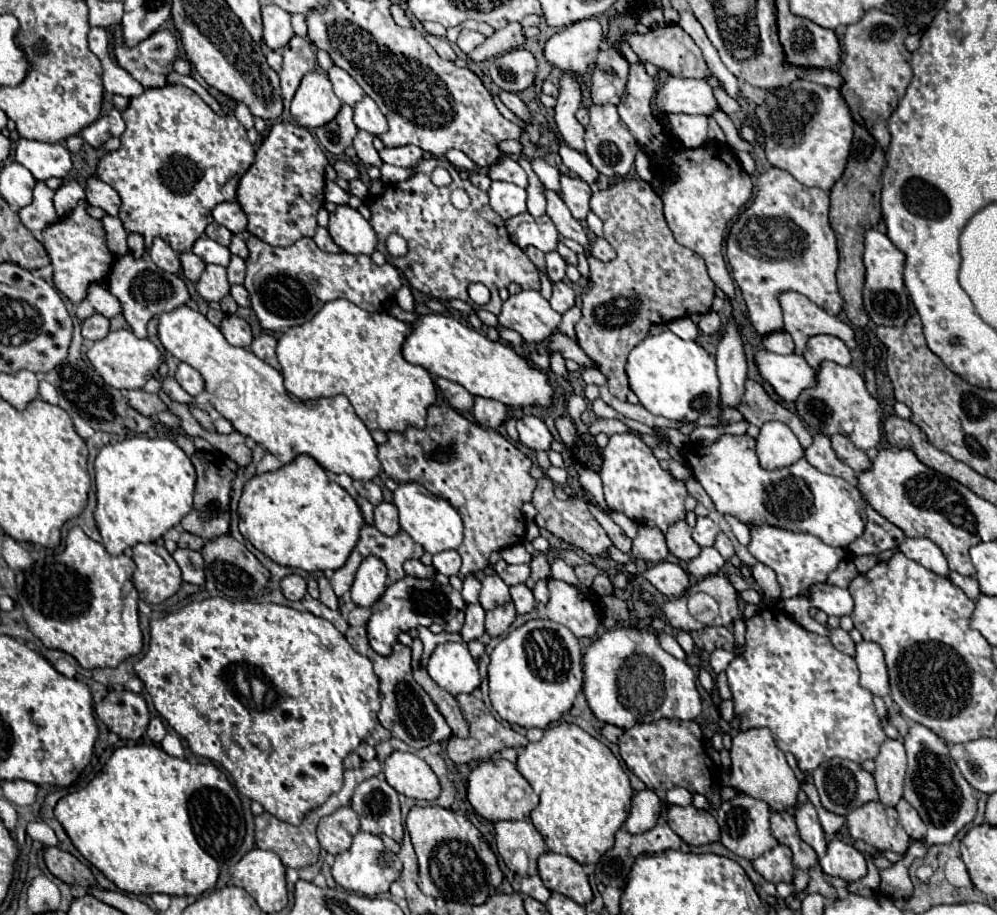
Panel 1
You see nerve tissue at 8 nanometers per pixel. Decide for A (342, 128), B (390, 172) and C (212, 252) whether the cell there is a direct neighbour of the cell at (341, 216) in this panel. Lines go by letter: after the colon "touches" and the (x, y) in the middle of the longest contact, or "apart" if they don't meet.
A: apart
B: apart
C: apart

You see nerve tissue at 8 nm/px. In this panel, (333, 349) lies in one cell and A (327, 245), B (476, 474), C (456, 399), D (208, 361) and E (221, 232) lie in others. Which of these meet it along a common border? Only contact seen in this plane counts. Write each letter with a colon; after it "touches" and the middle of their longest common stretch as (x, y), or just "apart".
A: apart
B: touches (414, 427)
C: touches (435, 385)
D: touches (324, 397)
E: apart

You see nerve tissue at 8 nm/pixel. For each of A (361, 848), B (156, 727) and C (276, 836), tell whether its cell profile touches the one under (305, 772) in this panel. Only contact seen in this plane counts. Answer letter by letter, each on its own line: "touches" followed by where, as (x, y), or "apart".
A: apart
B: touches (164, 722)
C: touches (311, 810)

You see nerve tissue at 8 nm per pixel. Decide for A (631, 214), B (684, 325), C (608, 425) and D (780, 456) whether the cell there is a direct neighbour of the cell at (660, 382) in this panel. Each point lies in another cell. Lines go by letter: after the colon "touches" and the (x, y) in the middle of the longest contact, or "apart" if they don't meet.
A: touches (626, 362)
B: touches (678, 335)
C: apart
D: apart

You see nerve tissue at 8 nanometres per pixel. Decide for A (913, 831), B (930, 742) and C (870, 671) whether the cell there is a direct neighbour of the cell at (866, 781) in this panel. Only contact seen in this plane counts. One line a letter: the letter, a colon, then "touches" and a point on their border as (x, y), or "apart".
A: apart
B: apart
C: apart

